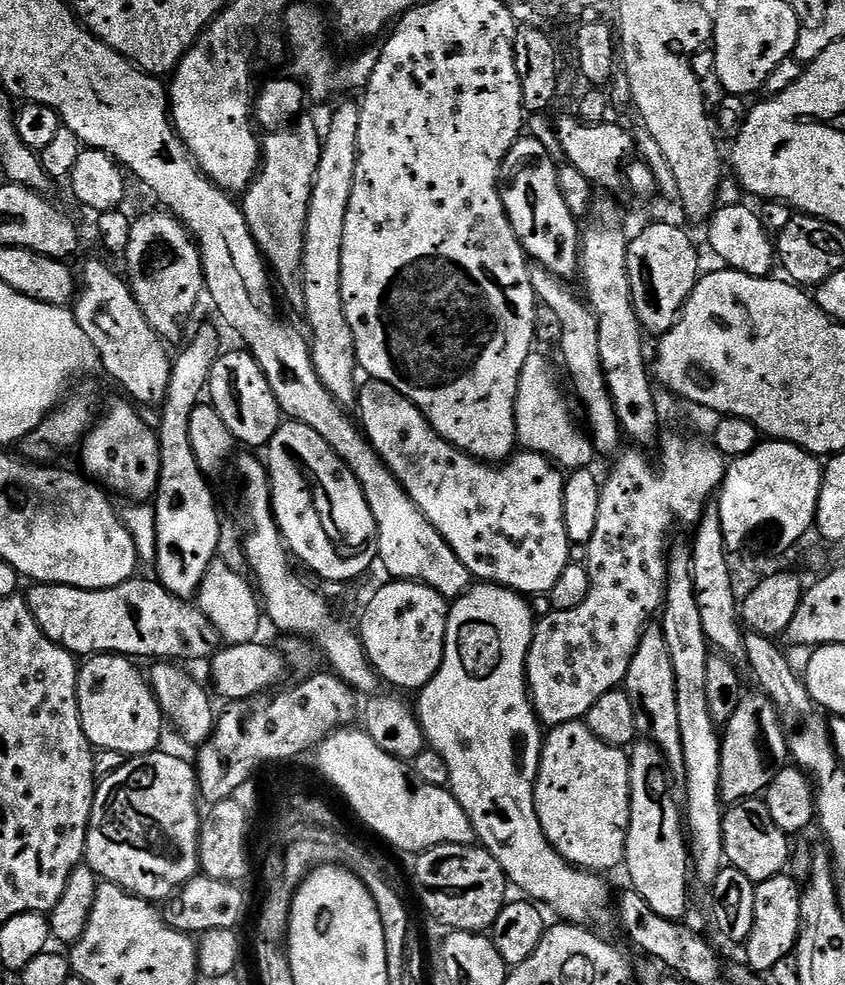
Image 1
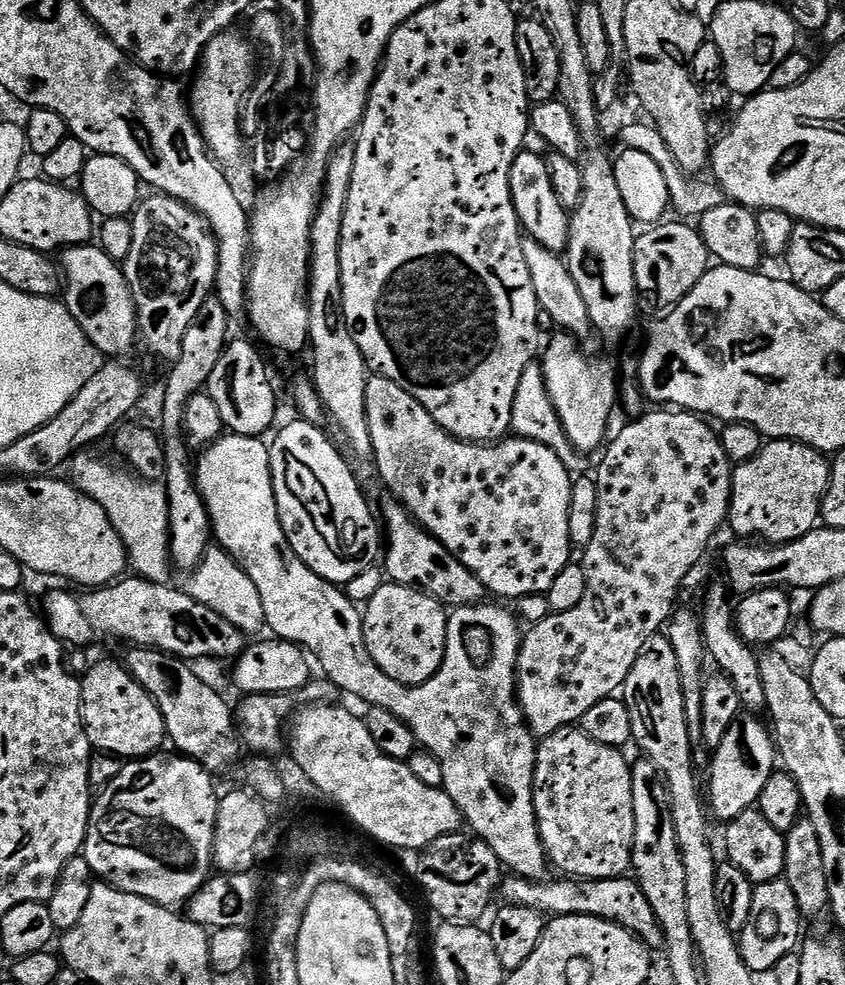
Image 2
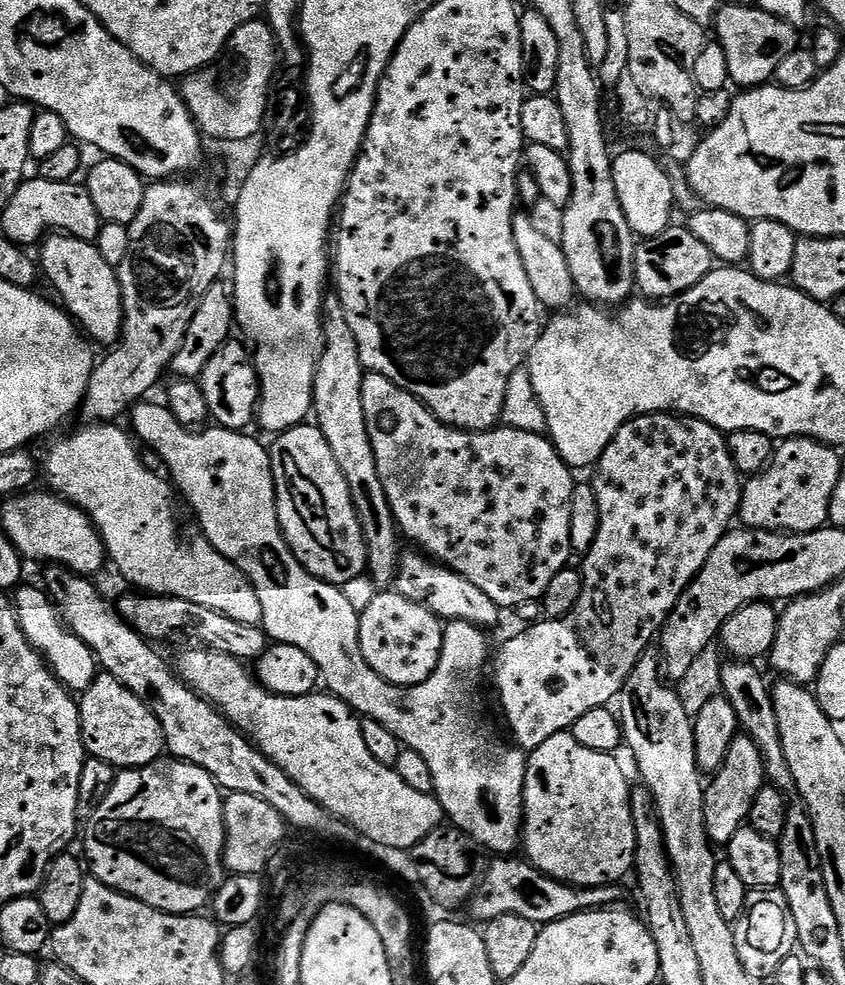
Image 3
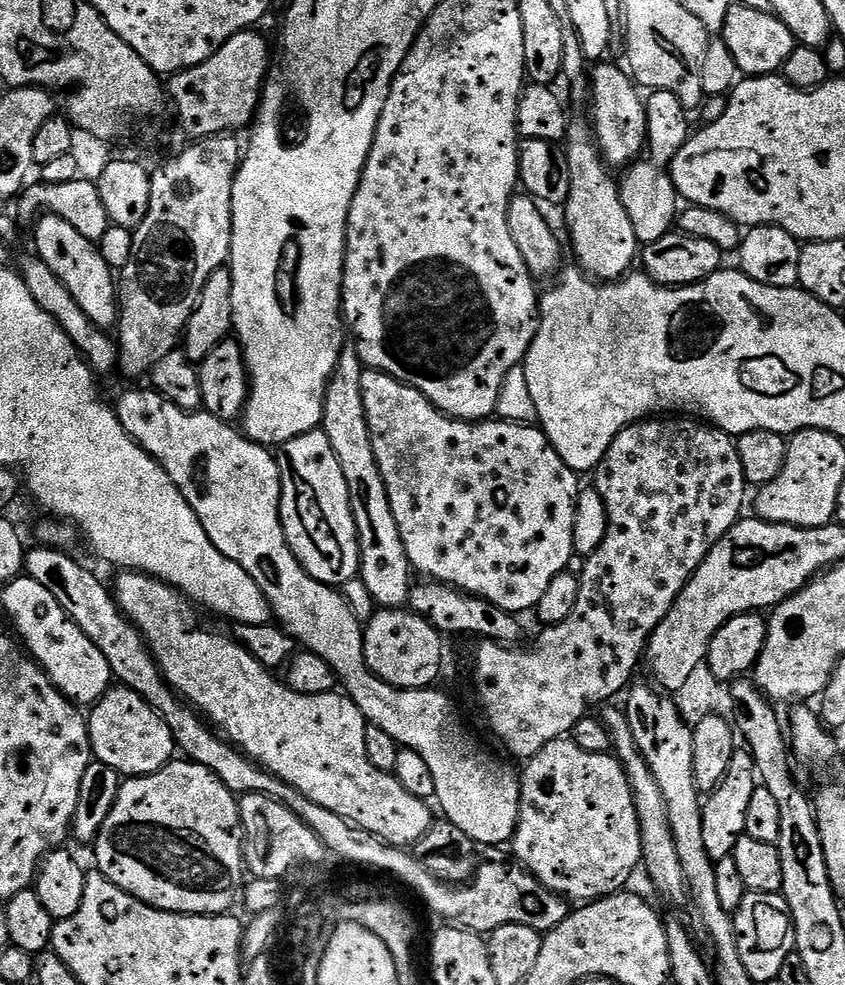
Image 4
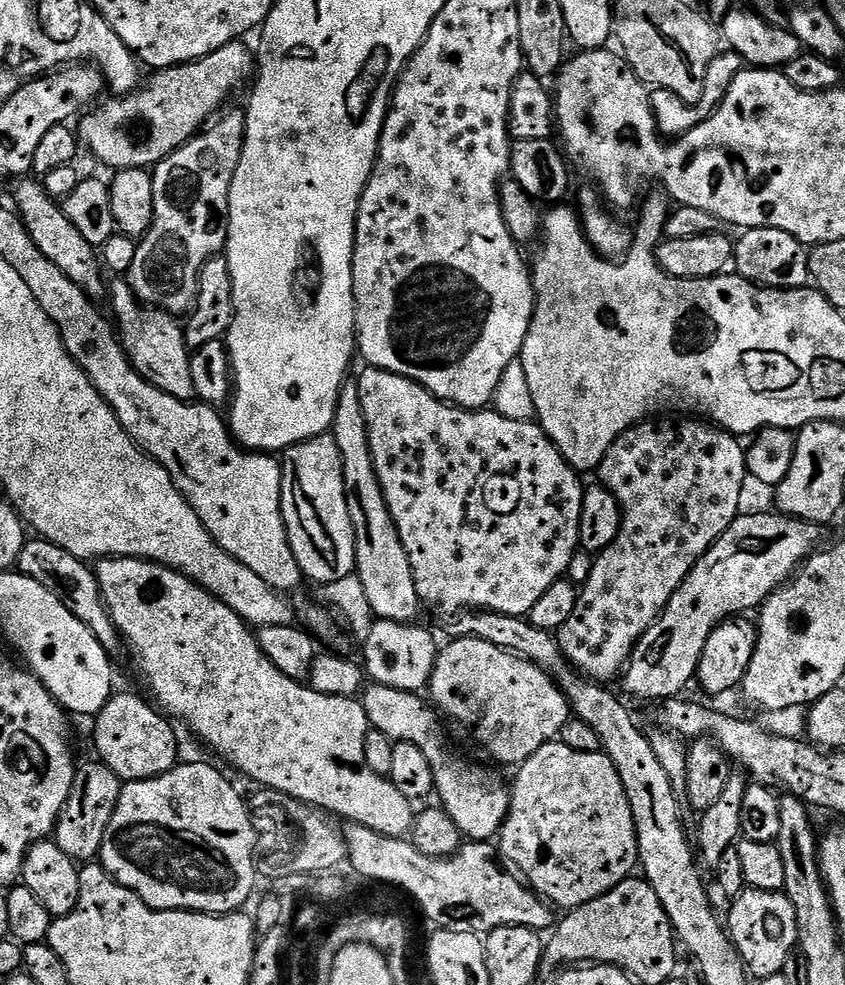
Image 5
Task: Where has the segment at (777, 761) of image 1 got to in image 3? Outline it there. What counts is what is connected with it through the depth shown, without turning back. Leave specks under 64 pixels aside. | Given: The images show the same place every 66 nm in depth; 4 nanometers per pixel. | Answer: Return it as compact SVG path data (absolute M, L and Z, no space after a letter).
M736 735L734 742L730 742L730 750L726 750L726 760L707 781L704 789L706 834L713 845L727 846L730 838L734 838L734 834L738 834L738 830L748 824L748 815L754 806L754 798L758 798L758 790L764 787L766 787L764 763L758 746L749 736Z

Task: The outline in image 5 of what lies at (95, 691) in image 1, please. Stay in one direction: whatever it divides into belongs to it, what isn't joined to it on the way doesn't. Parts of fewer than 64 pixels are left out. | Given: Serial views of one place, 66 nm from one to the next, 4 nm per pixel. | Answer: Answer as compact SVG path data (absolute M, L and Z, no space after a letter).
M128 692L122 693L121 696L120 693L114 694L94 718L99 763L114 770L114 774L118 774L122 782L149 780L161 776L175 768L178 763L176 732L171 728L173 725L145 700L140 696L131 696Z

